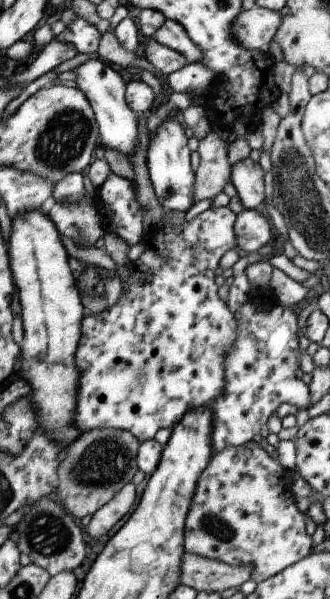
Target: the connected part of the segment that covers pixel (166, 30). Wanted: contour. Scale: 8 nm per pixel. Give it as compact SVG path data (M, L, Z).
M165 19L152 39L179 53L187 63L197 62L201 59L201 49L195 43L191 43L191 39L187 37L183 27L175 21Z

